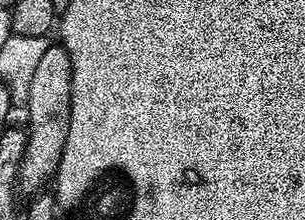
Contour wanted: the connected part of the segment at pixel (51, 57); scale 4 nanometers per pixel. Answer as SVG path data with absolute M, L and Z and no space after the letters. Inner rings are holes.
M51 43L45 55L38 61L30 81L29 99L25 108L27 122L27 146L25 159L19 172L20 190L39 191L43 185L52 180L59 169L61 155L65 147L65 139L69 139L69 123L71 122L71 76L73 67L69 59L69 51L65 51L62 43Z

